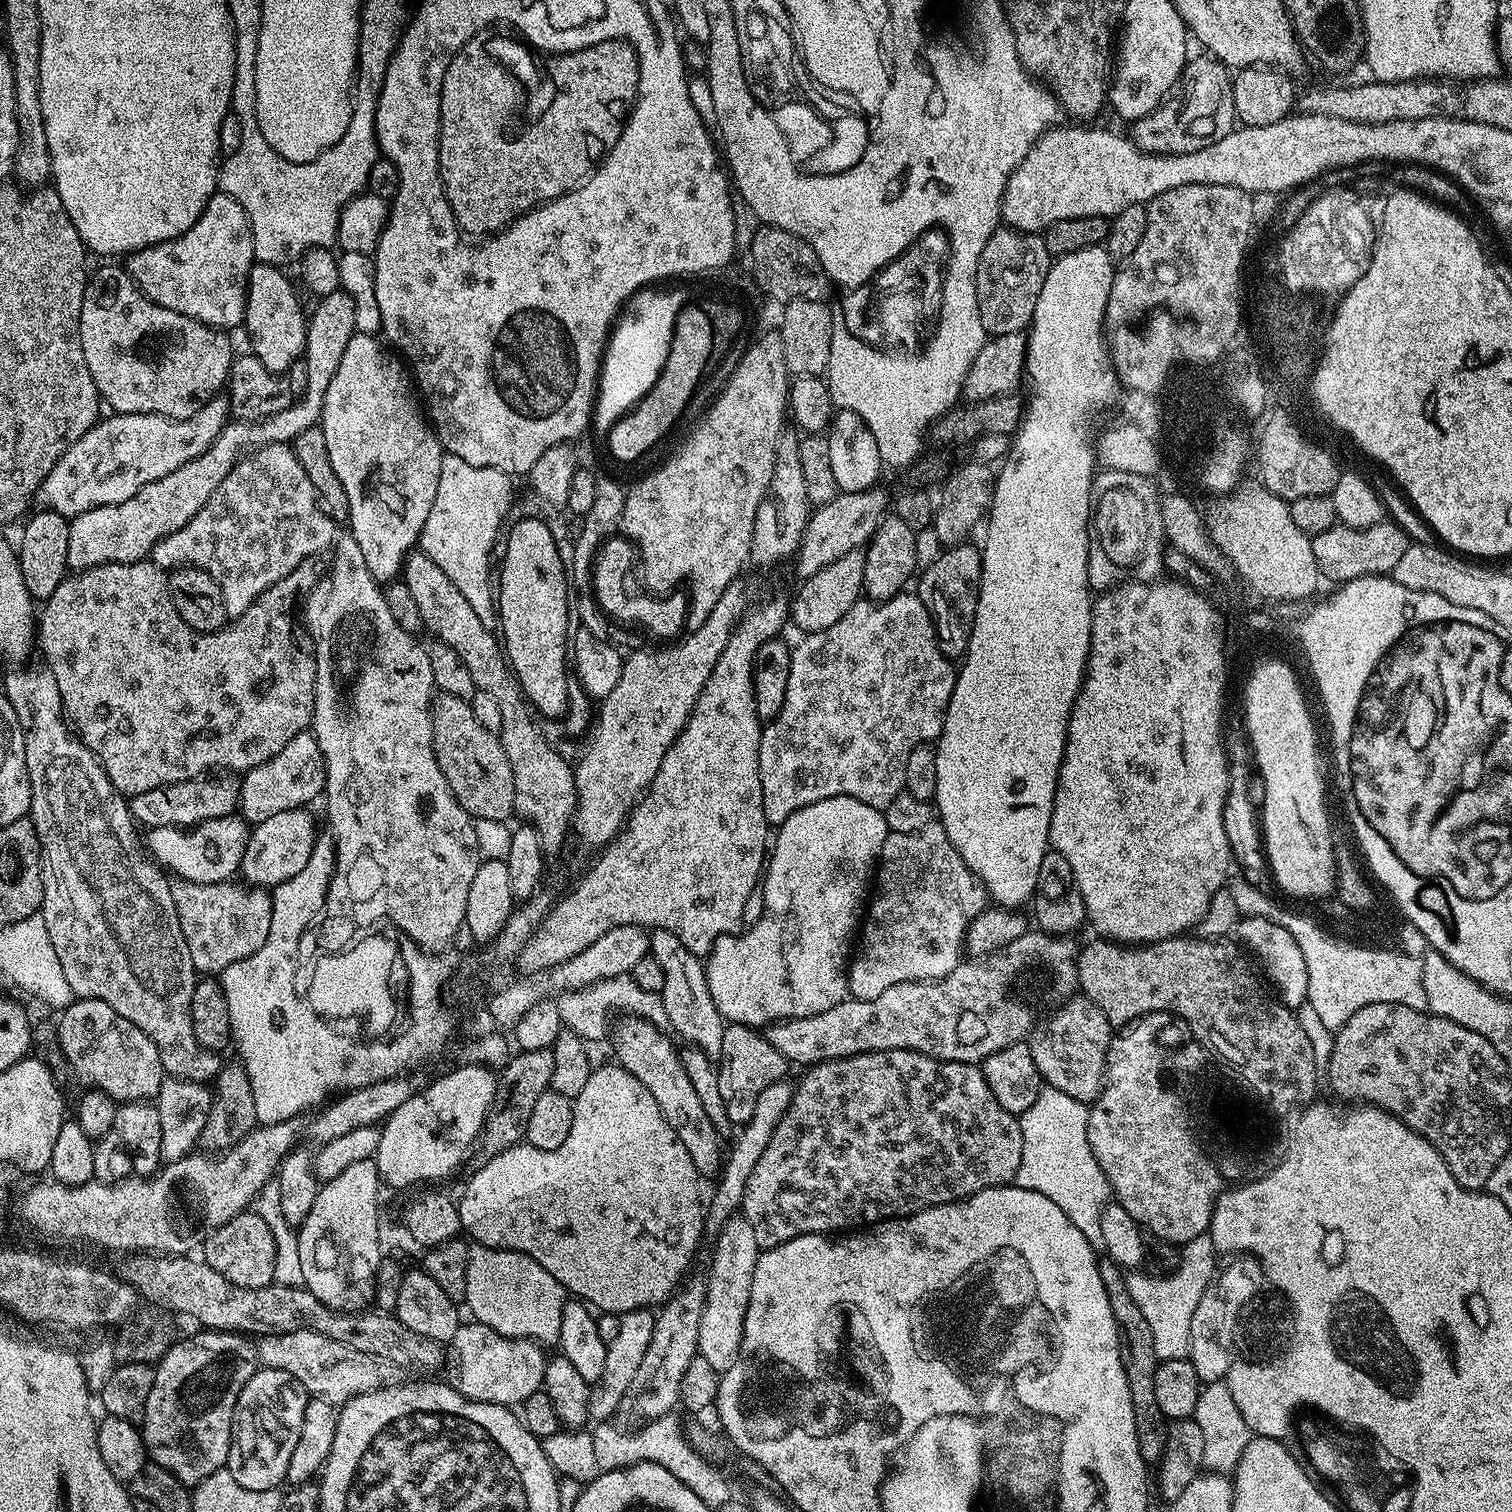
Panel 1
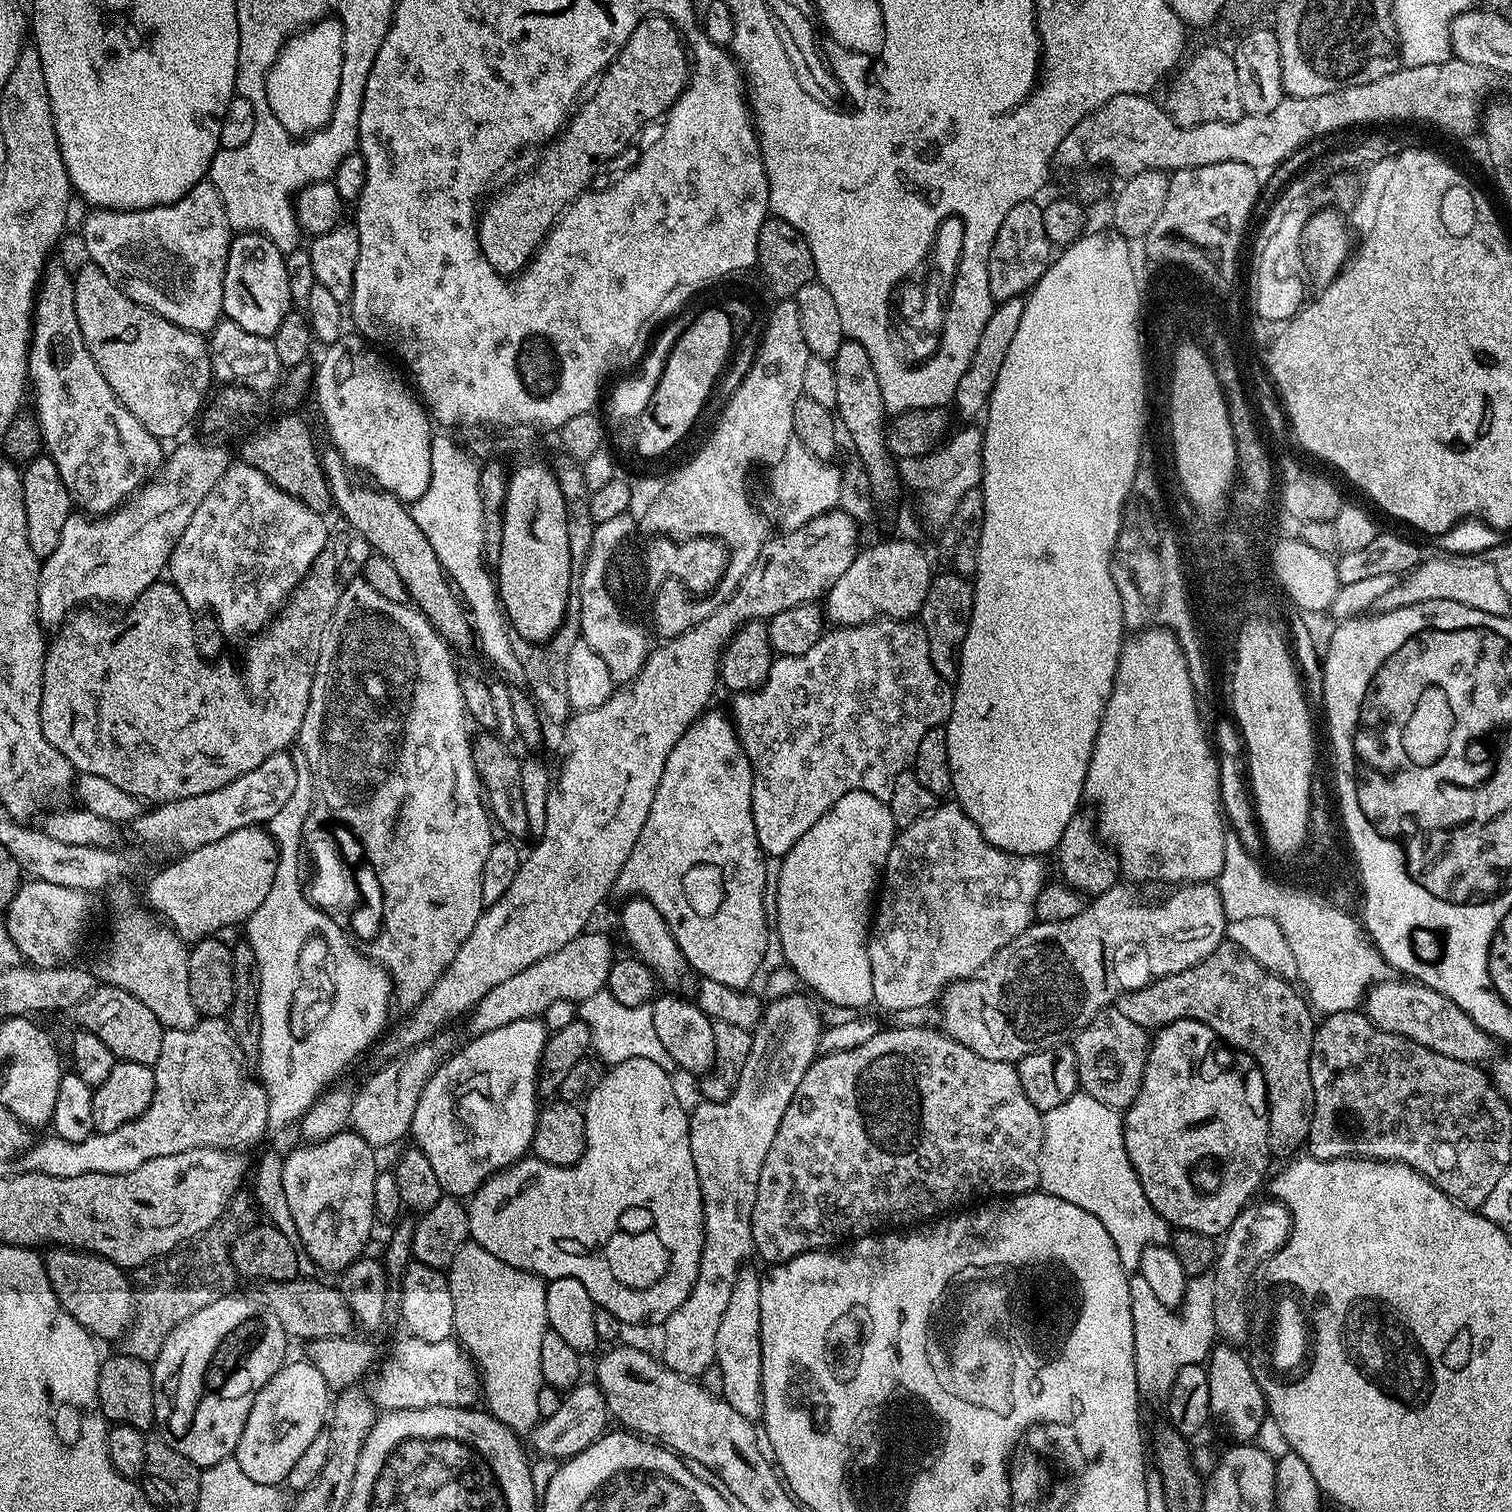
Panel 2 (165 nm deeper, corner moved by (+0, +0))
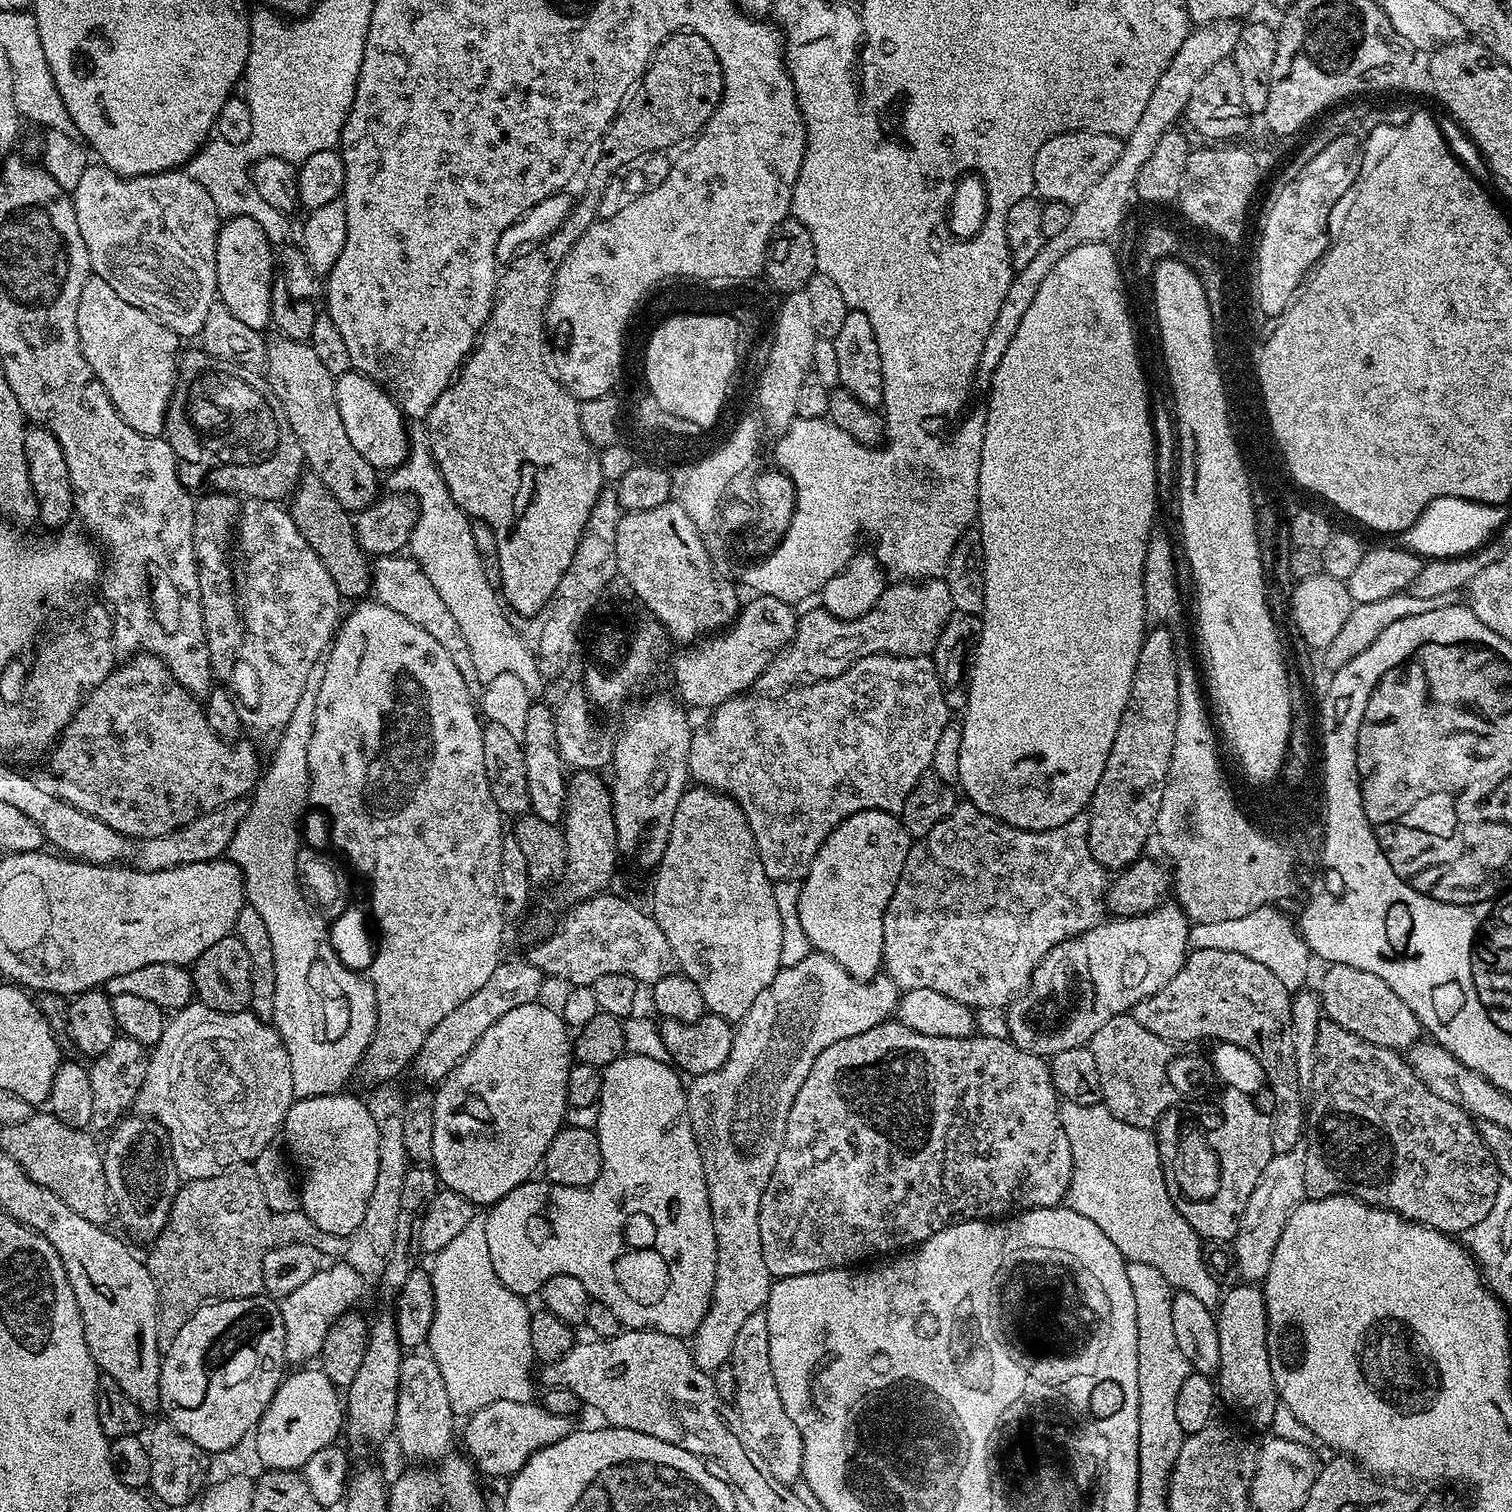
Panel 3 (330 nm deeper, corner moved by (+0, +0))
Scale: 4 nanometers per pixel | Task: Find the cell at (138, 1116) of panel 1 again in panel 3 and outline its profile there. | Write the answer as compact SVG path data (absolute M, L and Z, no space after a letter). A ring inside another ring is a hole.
M120 1034L114 1042L110 1042L108 1049L102 1050L102 1054L91 1061L88 1073L90 1090L94 1094L94 1111L90 1114L90 1128L93 1133L107 1133L116 1127L119 1120L129 1115L130 1109L135 1105L138 1090L146 1078L149 1055L149 1049L145 1045Z

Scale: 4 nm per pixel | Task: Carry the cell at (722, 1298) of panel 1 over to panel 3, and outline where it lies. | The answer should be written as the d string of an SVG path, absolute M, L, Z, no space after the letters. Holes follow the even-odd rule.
M763 1310L750 1314L734 1337L734 1348L730 1361L732 1380L736 1383L736 1420L739 1431L749 1446L766 1462L766 1470L780 1484L792 1486L801 1479L802 1442L798 1428L786 1415L786 1406L778 1398L778 1388L770 1366L770 1336Z

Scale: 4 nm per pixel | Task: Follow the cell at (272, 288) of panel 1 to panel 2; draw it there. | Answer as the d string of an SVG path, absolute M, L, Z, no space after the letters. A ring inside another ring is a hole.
M240 234L232 241L222 290L223 315L242 330L255 336L275 337L276 331L289 312L293 311L292 284L288 281L285 253L277 251L266 237L259 234Z

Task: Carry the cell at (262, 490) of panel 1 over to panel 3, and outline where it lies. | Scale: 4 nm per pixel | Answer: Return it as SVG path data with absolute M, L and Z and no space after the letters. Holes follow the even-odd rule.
M245 499L234 536L237 541L240 539L240 552L244 555L244 577L238 580L238 601L244 631L250 642L252 639L252 672L256 675L256 696L260 699L260 708L253 712L245 711L242 719L258 735L268 736L271 732L272 735L278 734L286 722L290 722L290 714L294 714L294 706L298 706L302 690L306 690L310 670L321 663L326 649L331 645L342 619L342 597L322 558L318 558L310 542L302 538L302 530L294 526L291 511L277 501Z

